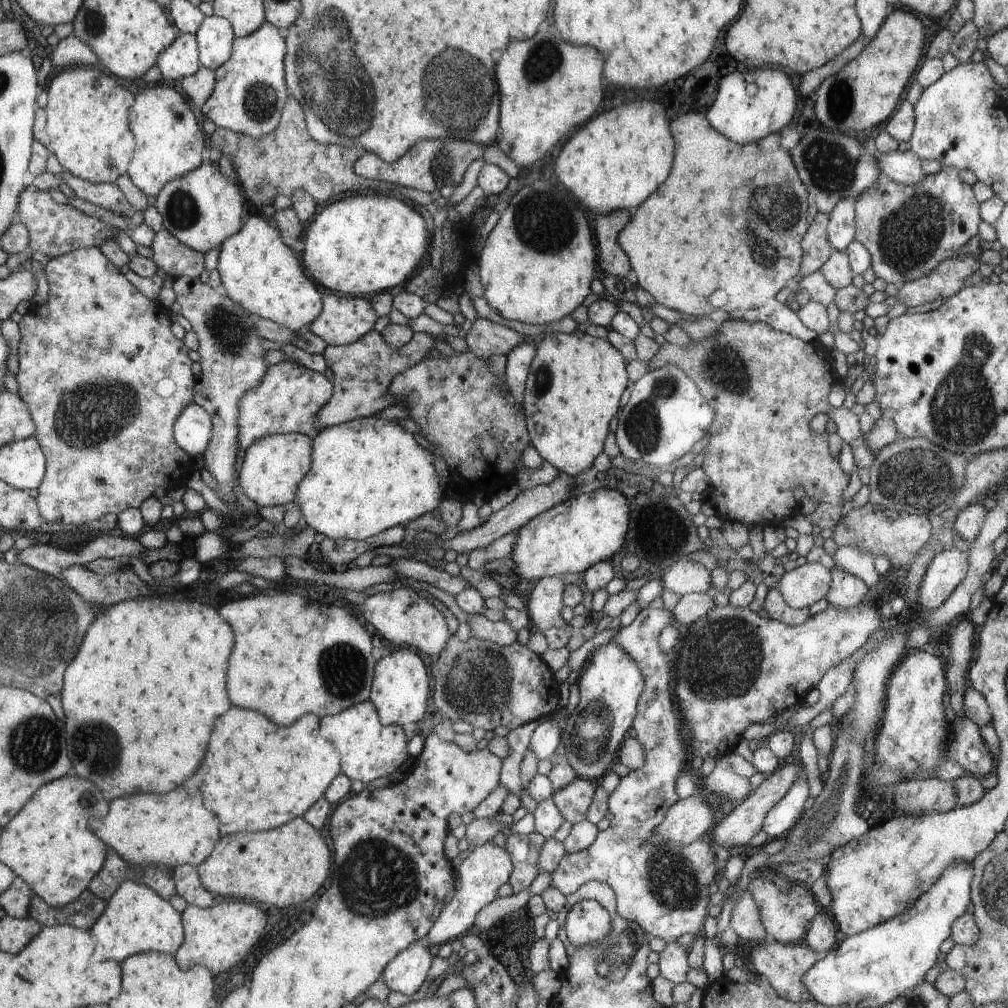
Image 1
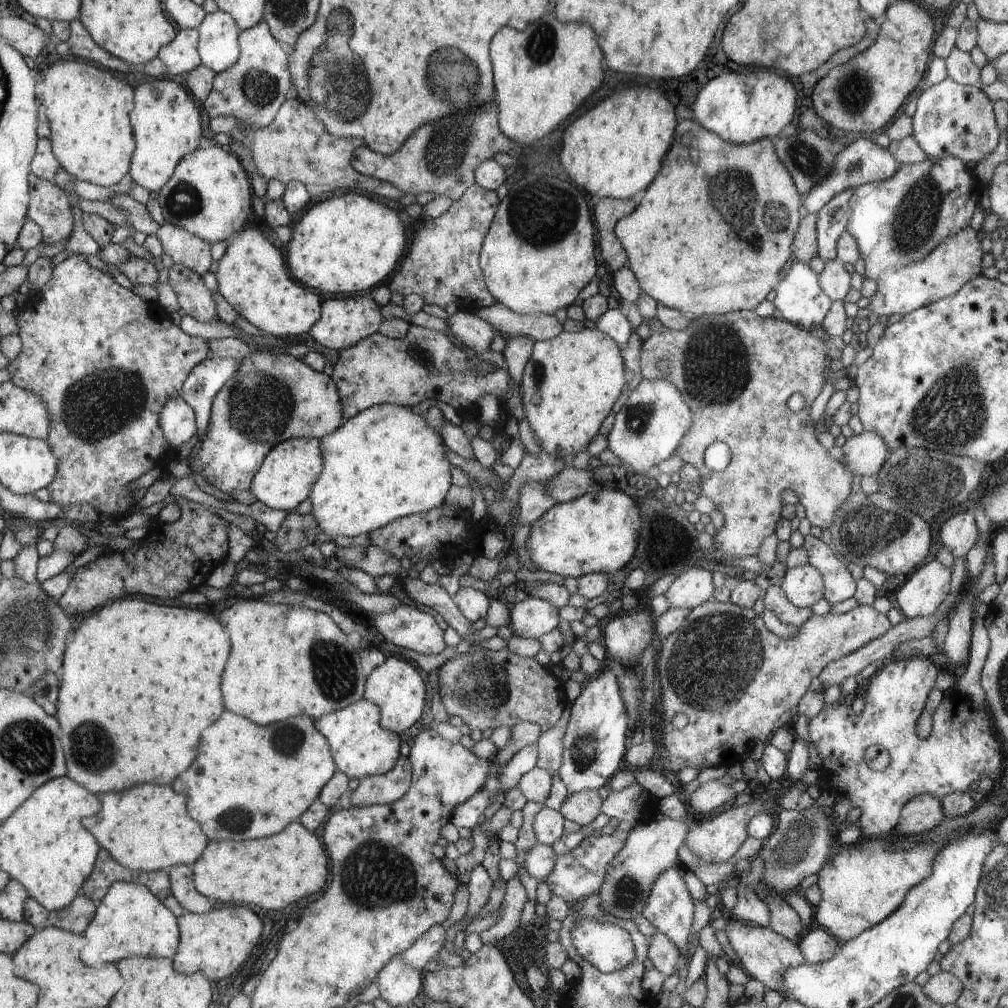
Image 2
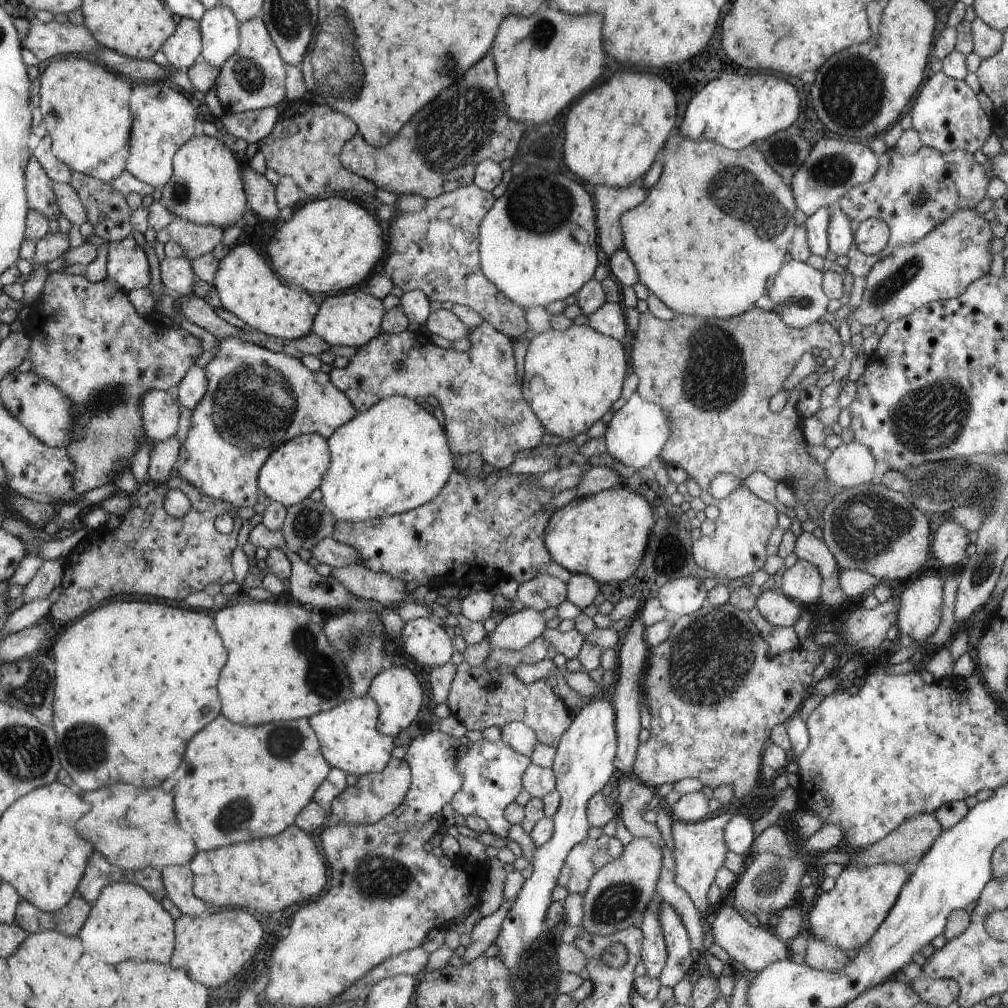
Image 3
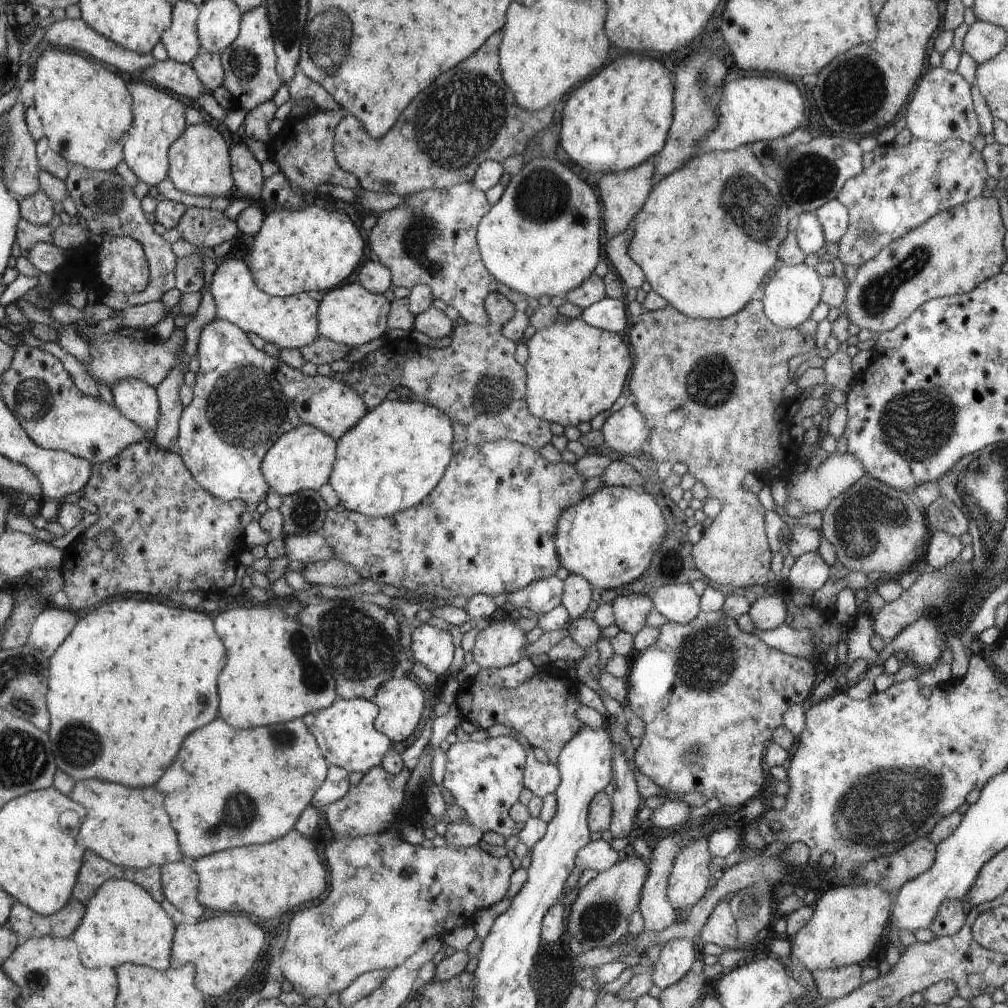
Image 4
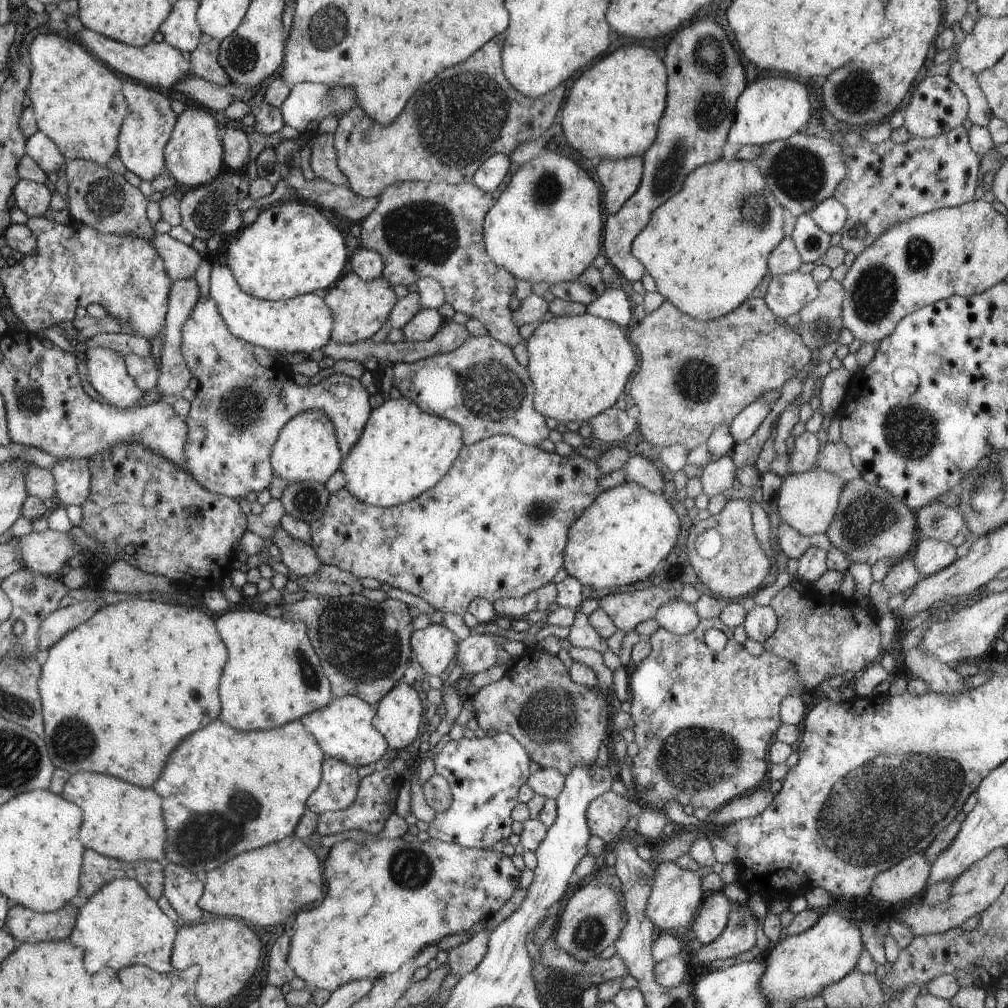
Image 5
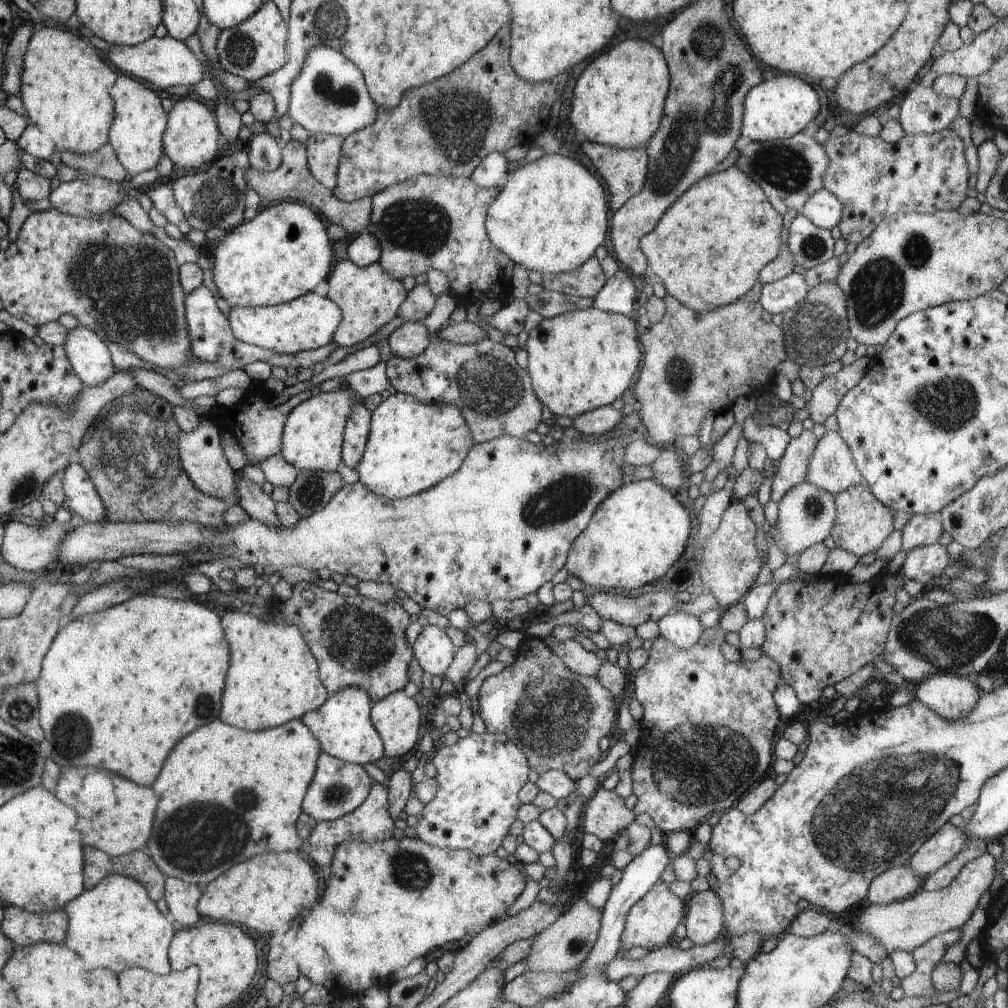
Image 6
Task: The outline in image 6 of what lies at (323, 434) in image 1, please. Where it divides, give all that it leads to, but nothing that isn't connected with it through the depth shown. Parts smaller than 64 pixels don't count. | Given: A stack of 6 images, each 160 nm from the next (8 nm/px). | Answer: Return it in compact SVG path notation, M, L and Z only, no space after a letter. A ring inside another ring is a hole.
M391 394L371 412L371 432L360 461L359 481L389 499L411 497L451 477L475 446L463 411L446 403L423 403L411 394Z

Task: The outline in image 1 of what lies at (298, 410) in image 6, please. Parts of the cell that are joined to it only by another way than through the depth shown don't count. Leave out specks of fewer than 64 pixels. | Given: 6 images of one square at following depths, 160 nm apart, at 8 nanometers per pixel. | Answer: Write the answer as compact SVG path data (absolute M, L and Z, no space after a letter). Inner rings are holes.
M286 433L261 438L245 450L239 476L242 490L258 507L291 506L295 502L299 482L311 472L313 452L312 436Z

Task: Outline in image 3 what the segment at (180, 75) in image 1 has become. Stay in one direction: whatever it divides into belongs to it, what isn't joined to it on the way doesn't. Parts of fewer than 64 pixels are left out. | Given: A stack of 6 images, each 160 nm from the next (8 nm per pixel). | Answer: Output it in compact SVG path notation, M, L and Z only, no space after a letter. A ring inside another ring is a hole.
M188 17L180 19L179 28L166 40L161 51L174 69L187 69L202 56L200 22Z

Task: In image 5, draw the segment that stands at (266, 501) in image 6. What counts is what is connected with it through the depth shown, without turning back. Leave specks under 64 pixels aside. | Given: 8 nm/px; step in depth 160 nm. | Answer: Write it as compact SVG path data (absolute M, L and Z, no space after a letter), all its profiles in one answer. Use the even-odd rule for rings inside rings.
M281 526L273 532L271 539L282 554L282 562L298 577L307 579L319 571L322 564L308 544L292 538Z

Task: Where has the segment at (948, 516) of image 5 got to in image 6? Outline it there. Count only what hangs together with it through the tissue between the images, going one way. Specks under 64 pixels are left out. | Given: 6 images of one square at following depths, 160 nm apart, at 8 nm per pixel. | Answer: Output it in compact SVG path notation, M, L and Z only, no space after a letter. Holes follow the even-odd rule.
M939 514L912 515L901 530L901 549L910 552L916 547L938 543L943 532Z

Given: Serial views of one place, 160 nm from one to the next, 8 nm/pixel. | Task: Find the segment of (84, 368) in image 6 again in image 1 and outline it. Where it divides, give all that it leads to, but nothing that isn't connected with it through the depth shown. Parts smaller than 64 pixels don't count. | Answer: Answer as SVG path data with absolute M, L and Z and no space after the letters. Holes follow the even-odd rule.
M194 401L186 406L175 422L175 441L188 454L204 454L213 436L212 414Z

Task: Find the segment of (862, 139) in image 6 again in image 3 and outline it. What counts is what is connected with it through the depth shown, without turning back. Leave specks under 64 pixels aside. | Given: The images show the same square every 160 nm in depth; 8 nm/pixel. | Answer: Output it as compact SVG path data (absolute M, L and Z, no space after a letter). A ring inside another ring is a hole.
M923 144L920 150L903 155L894 148L887 148L879 155L876 174L868 182L848 189L837 205L848 215L853 231L863 220L883 220L889 226L889 241L886 248L875 255L860 253L856 243L852 243L846 254L849 260L846 269L854 276L865 277L871 266L880 259L898 247L914 244L924 238L957 210L976 208L986 197L986 186L990 179L984 167L974 159L974 154L964 149L941 153Z

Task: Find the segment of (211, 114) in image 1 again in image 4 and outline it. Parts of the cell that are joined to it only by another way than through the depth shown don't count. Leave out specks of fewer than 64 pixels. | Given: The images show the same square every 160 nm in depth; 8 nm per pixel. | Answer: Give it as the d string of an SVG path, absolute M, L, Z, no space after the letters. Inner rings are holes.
M265 5L247 10L242 16L242 30L232 44L220 52L225 70L223 86L230 92L234 107L248 113L258 104L272 100L282 81L276 72L277 56L275 51L272 22Z

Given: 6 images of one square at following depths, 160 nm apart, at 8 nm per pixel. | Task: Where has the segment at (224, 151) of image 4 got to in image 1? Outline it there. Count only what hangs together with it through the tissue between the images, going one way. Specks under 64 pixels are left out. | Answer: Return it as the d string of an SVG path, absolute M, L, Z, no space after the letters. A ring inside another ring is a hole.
M206 161L198 169L173 178L158 193L155 207L162 215L164 229L186 246L207 253L219 247L228 237L239 233L244 224L244 191L242 186L226 178L212 161Z

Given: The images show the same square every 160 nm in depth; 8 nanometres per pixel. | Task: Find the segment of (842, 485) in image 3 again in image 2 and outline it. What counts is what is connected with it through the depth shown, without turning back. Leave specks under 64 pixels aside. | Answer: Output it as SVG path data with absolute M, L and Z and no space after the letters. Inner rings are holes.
M864 431L846 439L842 447L844 468L850 469L853 476L870 476L878 474L880 467L889 456L888 447L876 433Z

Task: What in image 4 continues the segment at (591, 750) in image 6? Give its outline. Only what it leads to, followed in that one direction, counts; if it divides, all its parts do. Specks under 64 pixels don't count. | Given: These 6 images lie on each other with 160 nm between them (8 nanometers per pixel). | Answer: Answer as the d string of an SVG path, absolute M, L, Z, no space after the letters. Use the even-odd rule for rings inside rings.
M537 667L537 671L532 675L532 678L512 688L491 687L477 683L474 680L462 679L457 693L457 699L454 703L460 709L462 720L478 722L480 728L484 728L484 730L490 728L492 725L504 725L505 727L514 729L516 733L525 737L527 744L532 748L542 749L546 752L549 762L556 765L559 754L562 753L564 746L582 728L582 721L576 718L576 710L582 706L580 698L578 698L576 685L577 682L574 679L566 682L566 680L562 680L558 676L548 674L546 669Z

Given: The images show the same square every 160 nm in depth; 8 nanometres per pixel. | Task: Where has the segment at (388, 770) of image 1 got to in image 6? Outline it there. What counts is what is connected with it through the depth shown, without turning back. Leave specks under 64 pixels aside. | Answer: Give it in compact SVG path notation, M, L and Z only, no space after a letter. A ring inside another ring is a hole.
M361 688L342 689L338 693L330 694L318 710L304 714L301 721L308 722L308 726L312 726L316 734L320 734L320 742L324 742L323 753L360 766L368 762L376 763L378 758L384 756L382 739L370 722L370 708L372 708L370 697L371 695Z

